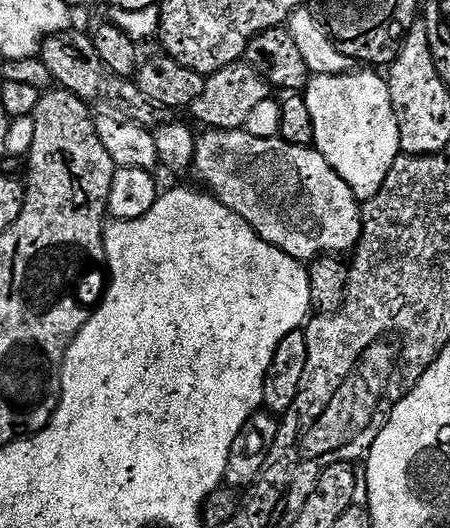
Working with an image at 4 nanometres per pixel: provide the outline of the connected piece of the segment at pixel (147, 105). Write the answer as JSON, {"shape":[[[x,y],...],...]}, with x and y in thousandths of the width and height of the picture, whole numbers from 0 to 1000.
{"shape":[[[153,57],[102,70],[84,110],[111,133],[118,153],[140,172],[160,174],[176,189],[233,189],[249,203],[242,206],[256,208],[273,225],[293,227],[331,246],[376,233],[376,206],[360,205],[333,186],[324,186],[300,150],[253,140],[253,133],[244,133],[244,125],[236,125],[236,117],[218,110],[218,95],[193,59],[187,63]]]}

